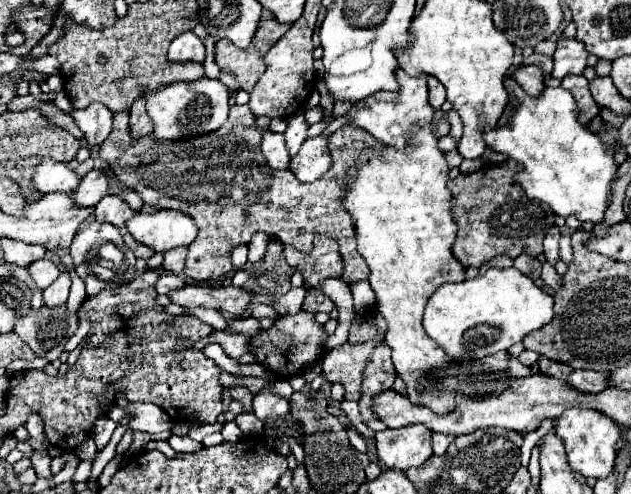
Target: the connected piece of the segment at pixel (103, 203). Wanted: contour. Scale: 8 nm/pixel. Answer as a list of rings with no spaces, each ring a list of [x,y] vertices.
[[[108,194],[96,204],[94,216],[98,222],[110,222],[118,226],[122,234],[126,234],[126,220],[134,216],[134,210],[124,200]]]

